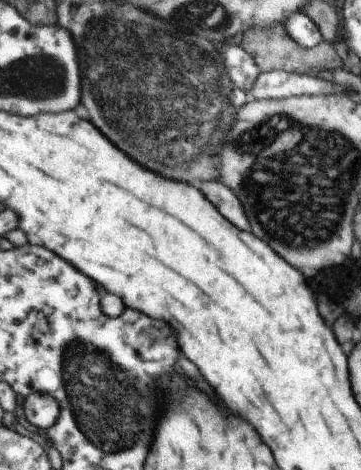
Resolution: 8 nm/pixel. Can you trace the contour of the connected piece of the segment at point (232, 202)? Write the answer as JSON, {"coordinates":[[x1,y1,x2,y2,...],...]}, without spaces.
{"coordinates":[[210,180,203,181,199,189,218,211,222,211,222,217,226,217,228,221,234,221,238,229,246,229,246,233,250,231,250,225,238,203,238,197,229,187,216,180]]}

